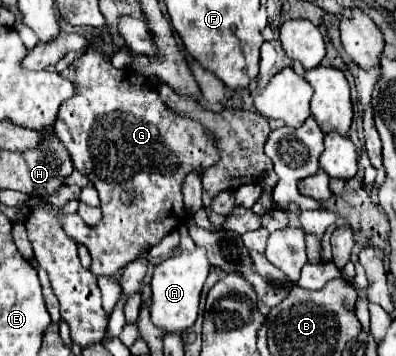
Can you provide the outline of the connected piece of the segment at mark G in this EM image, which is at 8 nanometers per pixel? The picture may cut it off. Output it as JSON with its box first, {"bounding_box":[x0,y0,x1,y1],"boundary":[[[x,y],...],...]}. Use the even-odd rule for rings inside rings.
{"bounding_box":[54,49,220,277],"boundary":[[[94,49],[78,57],[60,75],[74,83],[76,93],[60,105],[58,117],[54,121],[54,131],[66,145],[74,167],[90,177],[102,201],[102,219],[98,225],[88,227],[77,213],[60,213],[60,222],[68,237],[88,247],[92,255],[90,273],[94,273],[96,277],[112,275],[130,261],[138,259],[148,247],[160,243],[166,233],[186,221],[186,209],[180,191],[182,181],[190,171],[202,171],[214,165],[220,159],[220,153],[216,149],[214,137],[206,133],[200,121],[170,111],[168,105],[162,101],[158,89],[152,83],[148,87],[148,79],[144,75],[130,69],[116,69],[110,61],[106,61],[106,57],[102,57],[102,53],[96,53]],[[122,191],[134,191],[134,199],[130,205],[120,203]]]}

